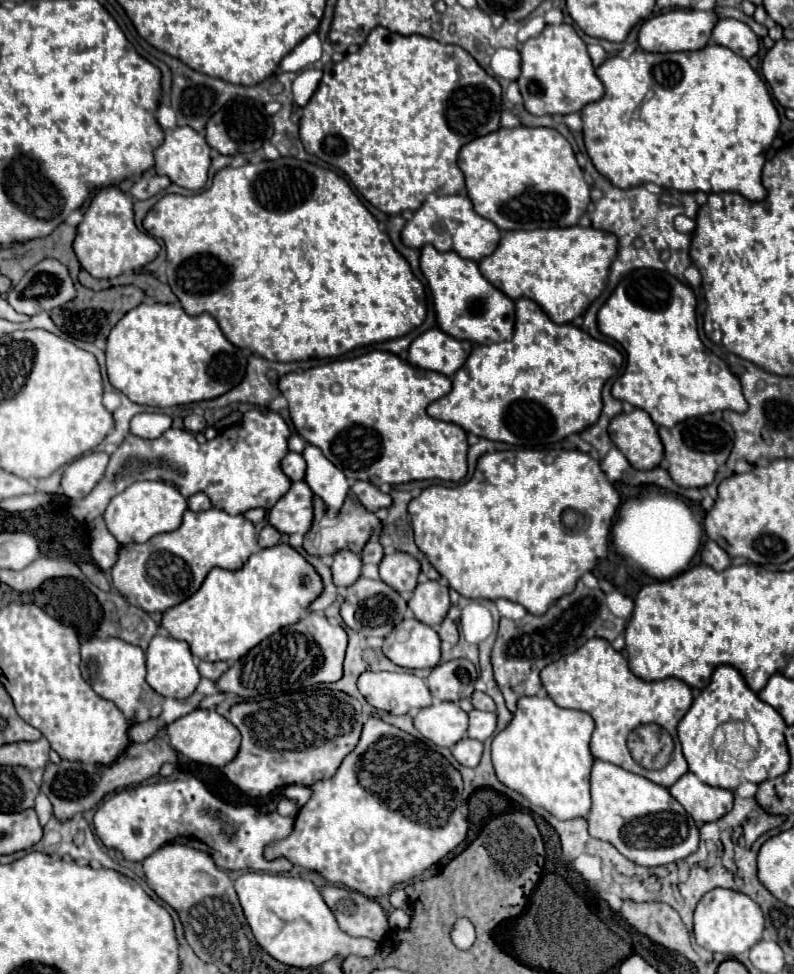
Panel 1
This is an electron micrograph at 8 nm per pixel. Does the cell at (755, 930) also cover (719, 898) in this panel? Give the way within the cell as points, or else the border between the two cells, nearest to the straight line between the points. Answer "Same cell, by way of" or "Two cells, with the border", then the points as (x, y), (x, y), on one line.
Same cell, by way of (743, 928)

